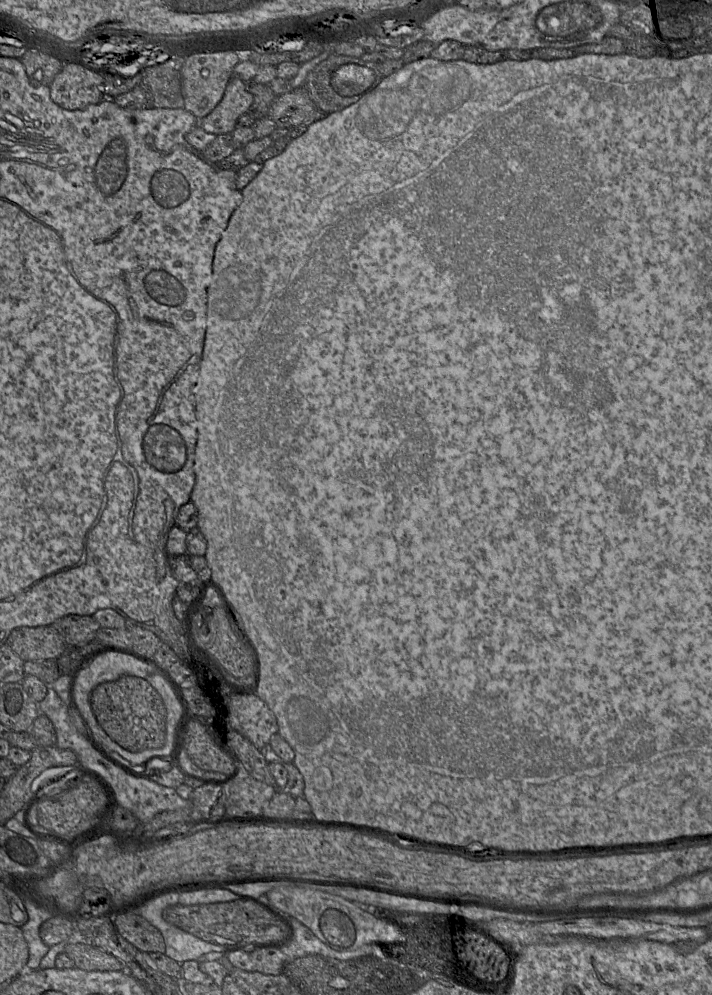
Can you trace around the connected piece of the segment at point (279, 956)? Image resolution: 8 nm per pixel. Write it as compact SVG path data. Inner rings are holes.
M263 948L250 951L227 951L228 960L235 969L259 972L265 975L280 975L284 966L292 960L280 949Z

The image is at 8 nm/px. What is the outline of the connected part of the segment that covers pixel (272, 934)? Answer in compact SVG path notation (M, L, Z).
M238 899L224 903L182 906L172 905L164 909L162 916L168 923L206 942L222 945L252 946L261 942L276 941L287 934L286 925L258 903Z

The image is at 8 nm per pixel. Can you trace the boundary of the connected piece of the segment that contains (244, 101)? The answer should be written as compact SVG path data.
M232 75L220 103L209 115L200 119L200 127L216 136L231 134L238 126L238 119L249 112L252 104L253 96L245 82Z

